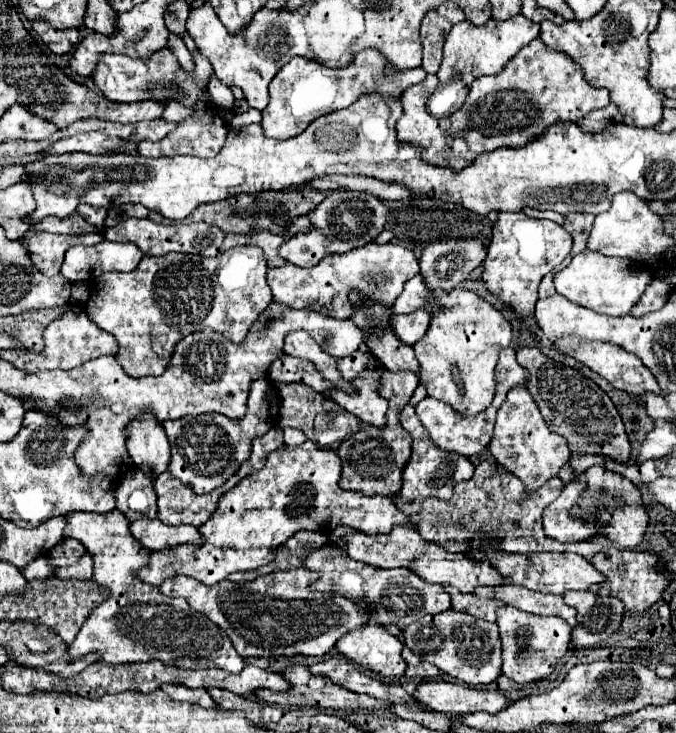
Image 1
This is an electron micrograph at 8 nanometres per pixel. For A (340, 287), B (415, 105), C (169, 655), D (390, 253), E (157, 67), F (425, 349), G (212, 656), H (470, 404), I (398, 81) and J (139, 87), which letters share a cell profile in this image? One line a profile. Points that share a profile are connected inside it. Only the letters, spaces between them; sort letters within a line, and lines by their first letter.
A D
B
C G
E J
F H
I

